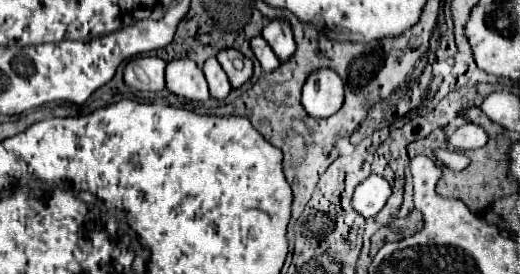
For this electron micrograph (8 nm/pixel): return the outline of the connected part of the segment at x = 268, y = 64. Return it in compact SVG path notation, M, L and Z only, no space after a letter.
M253 37L253 39L251 39L251 49L253 49L255 57L259 59L259 63L261 63L261 67L263 67L265 73L267 73L267 71L275 71L275 67L281 65L279 59L275 59L273 49L269 47L269 43L267 43L263 37Z

